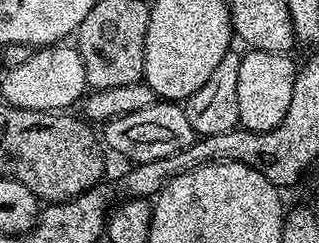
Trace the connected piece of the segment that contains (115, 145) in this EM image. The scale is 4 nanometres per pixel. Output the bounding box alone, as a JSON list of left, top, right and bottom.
[102,100,197,163]

